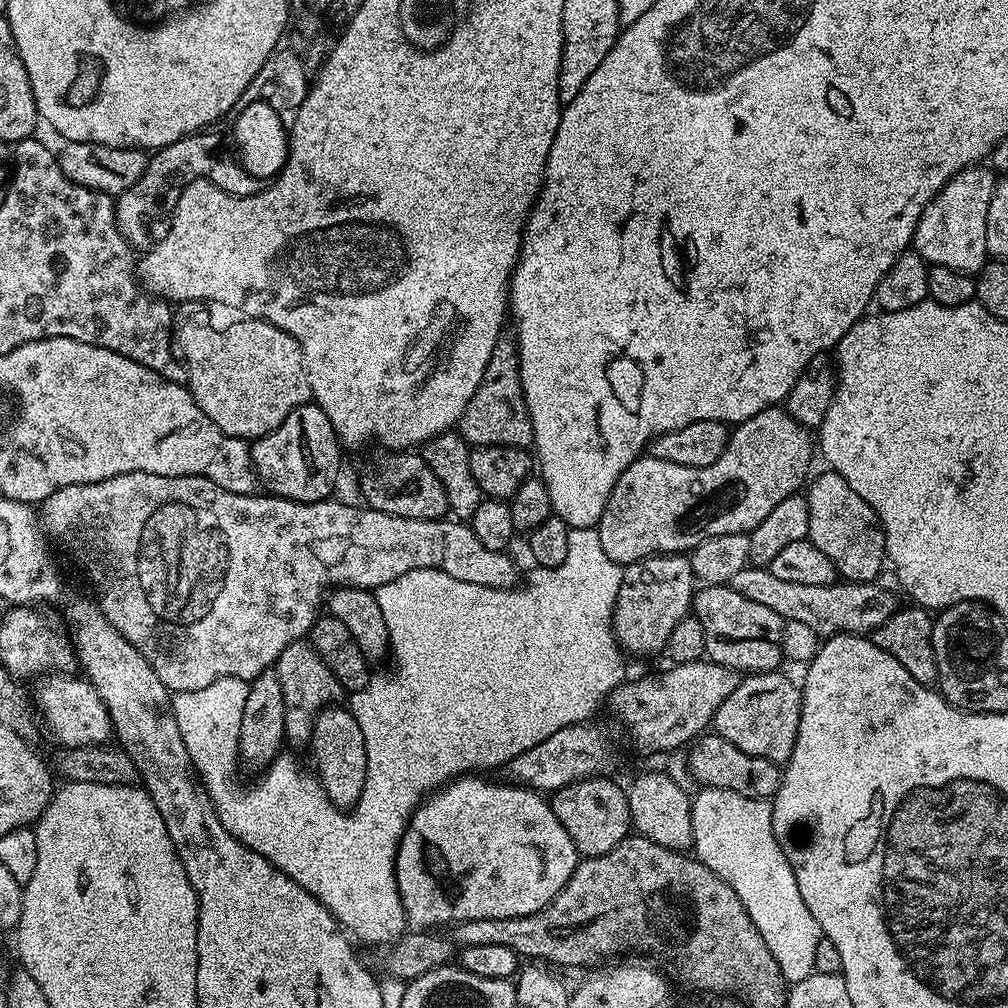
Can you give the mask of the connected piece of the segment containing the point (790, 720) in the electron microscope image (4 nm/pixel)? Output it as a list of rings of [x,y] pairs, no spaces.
[[[783,671],[757,672],[748,674],[740,681],[740,685],[718,706],[714,717],[715,735],[726,738],[726,742],[734,742],[738,750],[742,750],[751,756],[773,760],[781,766],[788,763],[790,754],[794,750],[794,742],[798,734],[798,722],[800,721],[800,693],[801,689],[788,676],[783,676]]]

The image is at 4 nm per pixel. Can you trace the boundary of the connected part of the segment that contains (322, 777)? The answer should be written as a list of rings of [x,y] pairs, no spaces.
[[[329,706],[317,712],[312,727],[311,748],[316,759],[315,775],[330,802],[340,809],[351,809],[359,802],[366,782],[366,746],[362,726],[358,726],[352,711],[344,706]]]

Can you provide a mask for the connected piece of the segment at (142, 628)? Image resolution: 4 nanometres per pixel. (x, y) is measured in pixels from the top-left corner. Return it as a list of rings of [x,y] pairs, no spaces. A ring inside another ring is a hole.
[[[145,472],[118,474],[114,478],[106,478],[93,484],[75,484],[59,488],[42,501],[38,516],[42,521],[43,531],[49,541],[57,540],[72,552],[72,556],[88,568],[88,580],[96,587],[95,599],[104,617],[119,628],[121,634],[150,662],[154,674],[158,674],[158,682],[166,686],[169,693],[202,690],[210,686],[210,682],[218,682],[218,678],[229,676],[251,682],[255,676],[269,671],[275,665],[278,654],[286,650],[288,644],[295,640],[303,640],[311,633],[313,624],[318,619],[322,608],[323,590],[338,588],[366,588],[375,590],[386,582],[394,582],[394,578],[402,578],[415,568],[433,568],[450,574],[450,578],[458,578],[458,582],[474,582],[478,586],[491,588],[510,588],[517,583],[516,564],[508,557],[507,551],[495,552],[486,550],[482,542],[474,534],[471,523],[461,522],[455,518],[442,520],[419,520],[418,518],[402,518],[394,514],[379,512],[367,506],[355,508],[352,504],[343,504],[337,498],[319,500],[313,504],[299,504],[296,500],[283,500],[271,494],[234,494],[230,490],[222,490],[214,482],[201,476],[159,476]]]

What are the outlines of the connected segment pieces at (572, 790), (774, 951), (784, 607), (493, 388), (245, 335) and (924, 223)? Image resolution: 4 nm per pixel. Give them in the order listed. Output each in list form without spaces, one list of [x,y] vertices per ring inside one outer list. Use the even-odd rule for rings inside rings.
[[[607,775],[591,776],[560,788],[550,796],[550,803],[558,822],[562,822],[566,834],[570,834],[574,842],[577,853],[584,858],[606,854],[630,835],[632,819],[628,793],[623,787],[619,788],[614,781],[608,779],[612,778]]]
[[[721,788],[699,789],[697,796],[691,797],[692,801],[692,848],[696,859],[706,865],[722,882],[734,890],[738,902],[750,916],[750,922],[762,934],[762,942],[766,942],[766,950],[778,962],[785,981],[794,985],[802,978],[816,971],[814,966],[814,950],[822,938],[820,923],[806,910],[806,902],[802,902],[802,894],[798,894],[798,882],[794,882],[794,870],[790,870],[790,862],[774,834],[772,825],[772,806],[768,800],[755,800],[746,798],[734,790]]]
[[[749,566],[734,574],[730,585],[742,598],[750,598],[750,602],[759,602],[774,610],[784,621],[802,622],[816,632],[820,638],[837,634],[872,634],[875,633],[886,618],[895,614],[898,607],[896,596],[880,582],[870,584],[854,584],[837,582],[826,586],[802,586],[802,582],[785,582],[782,578],[774,578],[771,567]]]
[[[501,334],[494,350],[490,350],[490,362],[486,362],[486,374],[482,374],[482,382],[478,382],[478,390],[474,390],[474,398],[466,402],[466,410],[462,410],[458,433],[469,446],[514,446],[528,448],[532,444],[532,423],[526,410],[526,402],[522,394],[520,381],[520,359],[516,353],[516,341],[511,335]]]
[[[185,300],[178,308],[174,340],[182,363],[188,370],[186,387],[194,402],[198,402],[202,414],[206,414],[206,418],[210,418],[218,430],[222,430],[226,436],[239,436],[240,439],[251,442],[257,436],[272,432],[294,409],[301,408],[312,400],[310,382],[304,369],[304,355],[296,339],[278,330],[278,326],[268,324],[265,320],[236,318],[240,320],[225,328],[215,328],[208,321],[207,310],[209,311],[198,300]]]
[[[969,166],[942,186],[940,193],[922,210],[912,235],[911,247],[925,264],[950,266],[950,270],[969,274],[978,274],[984,269],[990,259],[986,250],[986,210],[990,210],[996,182],[991,167]]]

